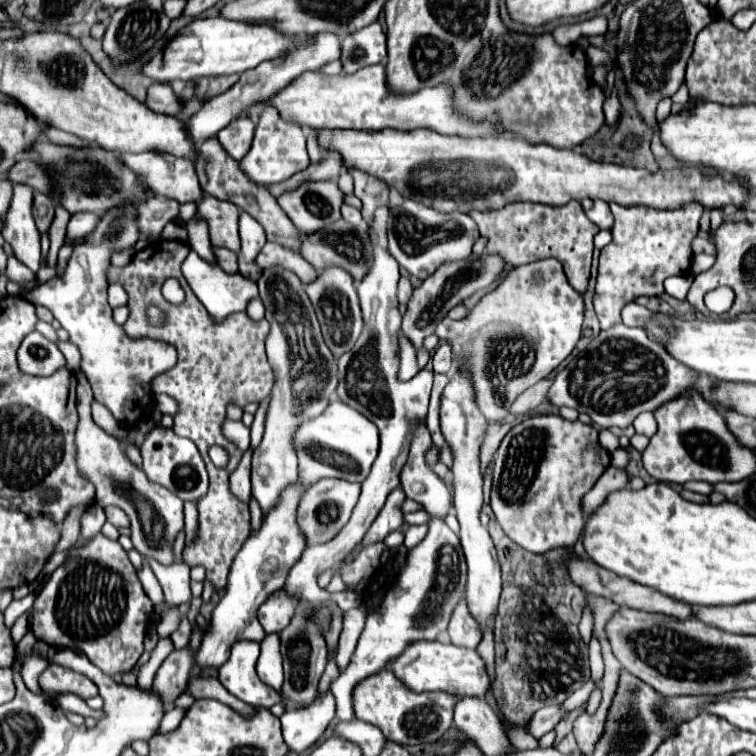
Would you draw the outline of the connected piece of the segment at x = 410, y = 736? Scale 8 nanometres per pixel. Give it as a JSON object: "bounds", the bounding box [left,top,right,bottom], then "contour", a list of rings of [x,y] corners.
{"bounds":[353,668,455,746],"contour":[[[387,668],[377,672],[375,676],[363,680],[359,688],[353,692],[353,708],[355,718],[377,726],[383,736],[401,746],[409,744],[429,744],[439,740],[453,724],[453,704],[455,696],[447,692],[423,692],[417,694],[409,690],[395,674]]]}

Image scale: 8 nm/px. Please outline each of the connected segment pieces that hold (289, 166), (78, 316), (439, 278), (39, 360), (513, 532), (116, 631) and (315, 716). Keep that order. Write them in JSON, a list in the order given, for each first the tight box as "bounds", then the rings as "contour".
[{"bounds":[241,104,309,186],"contour":[[[265,104],[261,114],[257,116],[257,128],[251,150],[241,160],[241,170],[247,174],[247,178],[259,186],[269,186],[287,180],[295,172],[309,166],[309,156],[305,148],[305,132],[299,124],[291,124],[289,120],[283,120],[277,108],[271,104]]]},{"bounds":[23,208,177,424],"contour":[[[113,208],[109,212],[103,214],[103,220],[99,222],[97,230],[93,234],[87,236],[85,244],[75,246],[69,264],[67,264],[67,272],[61,278],[51,278],[45,284],[41,284],[39,288],[33,288],[31,292],[23,294],[23,298],[27,298],[31,304],[41,304],[45,308],[49,308],[55,316],[55,320],[69,332],[69,340],[73,344],[79,346],[81,350],[81,370],[85,372],[95,398],[107,406],[107,410],[115,416],[117,422],[121,424],[129,424],[139,420],[143,414],[149,414],[153,410],[153,396],[151,396],[151,380],[155,376],[159,376],[161,372],[169,370],[175,362],[177,362],[177,352],[173,346],[165,344],[165,342],[155,342],[155,340],[131,340],[125,336],[123,328],[117,326],[111,318],[111,306],[107,304],[107,280],[105,280],[105,272],[109,268],[109,256],[113,250],[121,250],[127,246],[133,246],[139,240],[139,232],[137,232],[137,222],[135,222],[135,208]]]},{"bounds":[401,252,505,350],"contour":[[[483,252],[481,256],[471,254],[465,260],[457,260],[457,262],[447,262],[441,264],[433,276],[425,278],[421,286],[417,286],[413,290],[413,296],[407,304],[407,312],[403,316],[403,326],[401,332],[415,344],[415,348],[419,350],[423,344],[423,338],[433,334],[437,324],[447,316],[447,312],[461,304],[463,300],[467,300],[469,296],[477,294],[477,290],[491,290],[497,286],[497,282],[503,278],[505,274],[505,260],[499,254],[489,254]]]},{"bounds":[17,332,65,376],"contour":[[[31,332],[17,350],[17,364],[23,374],[49,376],[65,366],[65,358],[55,342],[47,340],[39,332]]]},{"bounds":[491,416,609,554],"contour":[[[533,416],[513,426],[495,452],[491,508],[503,532],[521,548],[543,554],[555,548],[571,548],[583,532],[585,520],[581,514],[581,498],[593,488],[597,478],[609,466],[609,452],[599,444],[597,430],[579,420],[569,422],[561,416]]]},{"bounds":[31,532,153,674],"contour":[[[101,532],[87,544],[73,548],[67,560],[51,574],[31,610],[31,630],[35,636],[53,646],[67,646],[75,652],[85,654],[105,674],[117,674],[131,670],[143,654],[143,640],[153,618],[153,604],[143,592],[143,586],[129,562],[127,552],[117,540],[105,538]]]},{"bounds":[281,694,335,754],"contour":[[[331,694],[315,700],[309,708],[287,710],[281,720],[283,740],[297,754],[307,750],[325,732],[329,722],[335,718],[335,700]]]}]

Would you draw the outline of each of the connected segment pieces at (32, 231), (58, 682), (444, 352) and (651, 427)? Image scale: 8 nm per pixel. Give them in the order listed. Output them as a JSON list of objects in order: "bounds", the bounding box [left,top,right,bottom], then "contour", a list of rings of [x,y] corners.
[{"bounds":[3,184,41,272],"contour":[[[13,184],[13,200],[5,216],[3,238],[11,244],[15,256],[31,270],[37,272],[41,266],[39,230],[31,216],[33,188],[27,184]]]},{"bounds":[39,664,97,700],"contour":[[[51,664],[39,676],[39,684],[41,684],[43,692],[53,700],[59,694],[75,694],[81,700],[89,700],[89,698],[97,696],[97,686],[87,676],[77,674],[71,668],[65,668],[59,664]]]},{"bounds":[433,342,453,374],"contour":[[[441,342],[435,350],[433,350],[433,370],[437,374],[449,374],[451,366],[453,366],[453,352],[451,352],[451,346],[447,342]]]},{"bounds":[633,412,657,437],"contour":[[[643,412],[633,422],[635,431],[647,437],[652,437],[657,431],[657,423],[652,412]]]}]

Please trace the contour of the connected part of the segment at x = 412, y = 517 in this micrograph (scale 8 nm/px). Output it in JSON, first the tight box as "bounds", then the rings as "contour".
{"bounds":[404,510,431,525],"contour":[[[419,510],[413,513],[408,513],[404,515],[404,522],[408,523],[409,525],[422,525],[428,524],[431,516],[427,514],[424,510]]]}

